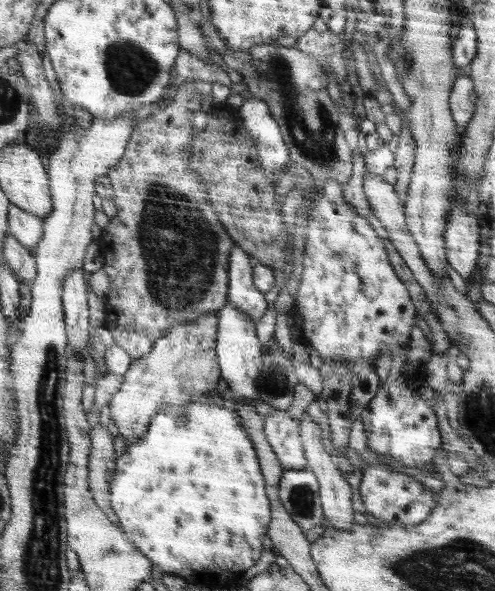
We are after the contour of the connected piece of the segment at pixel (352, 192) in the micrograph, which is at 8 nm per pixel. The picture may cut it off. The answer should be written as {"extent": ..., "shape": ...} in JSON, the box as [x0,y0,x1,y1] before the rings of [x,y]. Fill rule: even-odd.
{"extent":[342,134,371,218],"shape":[[[358,134],[358,154],[352,155],[352,174],[350,179],[342,187],[344,200],[355,208],[360,217],[368,218],[371,206],[367,201],[364,190],[364,175],[366,174],[365,156],[369,153],[365,137]]]}

